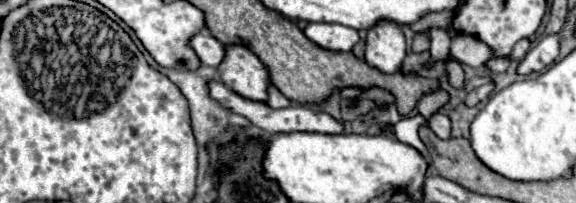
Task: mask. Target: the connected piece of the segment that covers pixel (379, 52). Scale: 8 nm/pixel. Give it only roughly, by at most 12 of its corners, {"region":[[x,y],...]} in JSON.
{"region":[[394,21],[368,29],[366,63],[394,73],[406,55]]}

